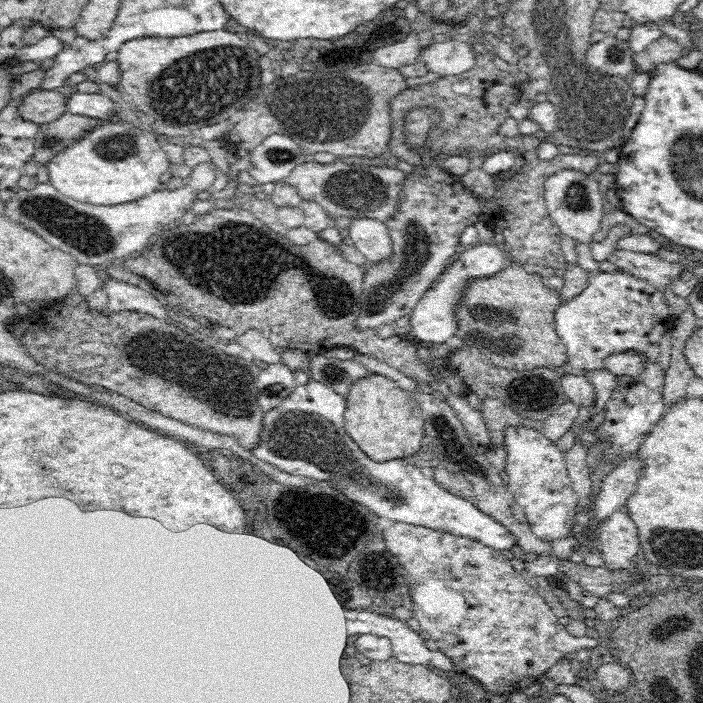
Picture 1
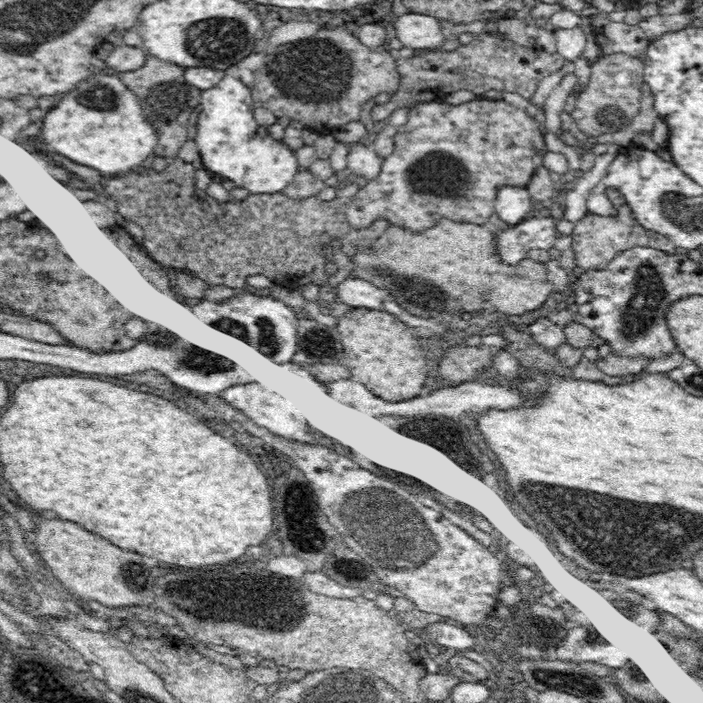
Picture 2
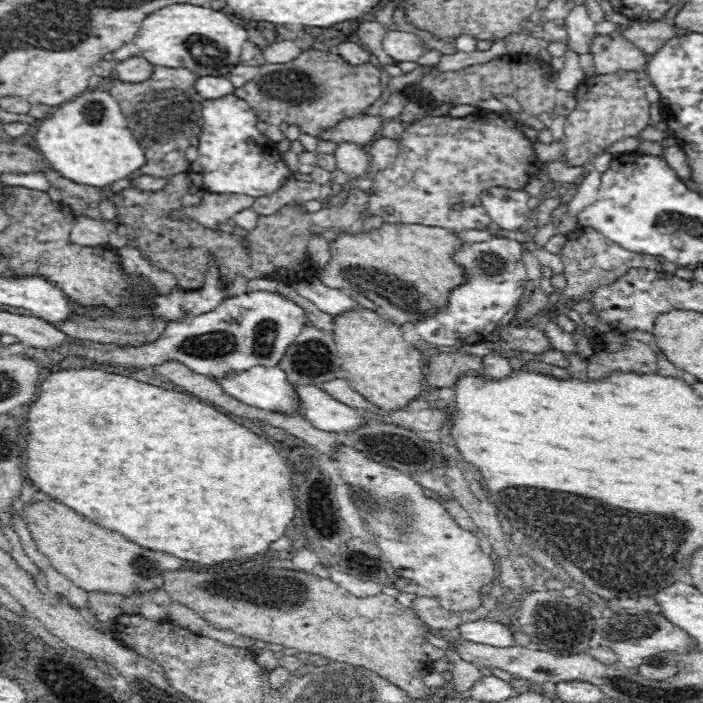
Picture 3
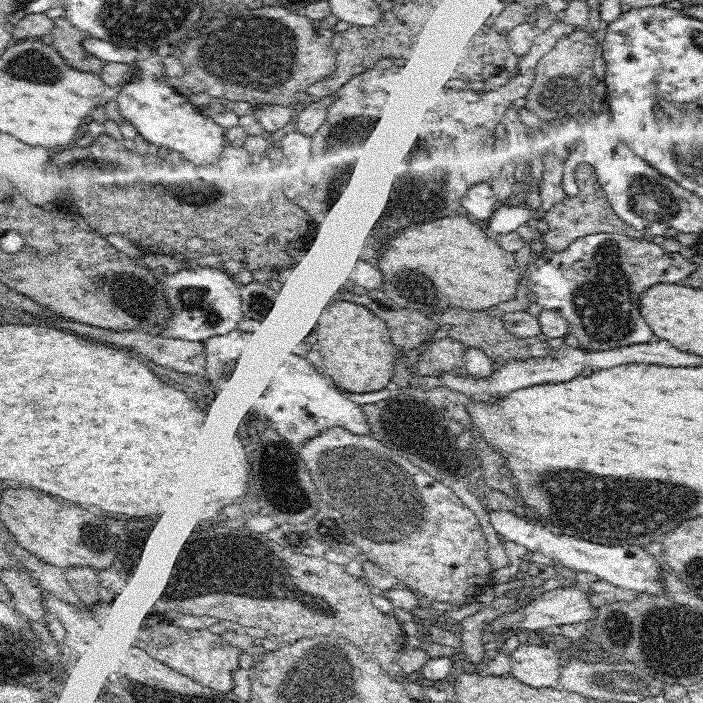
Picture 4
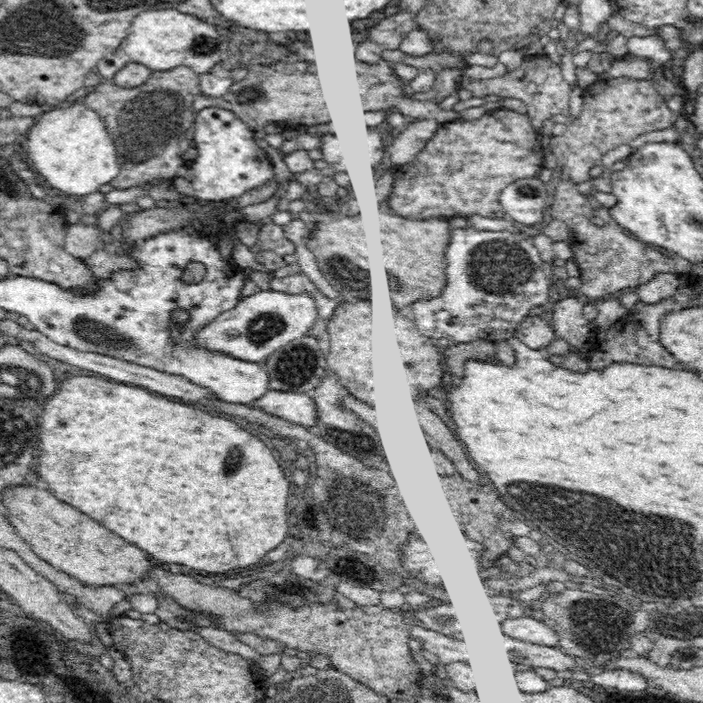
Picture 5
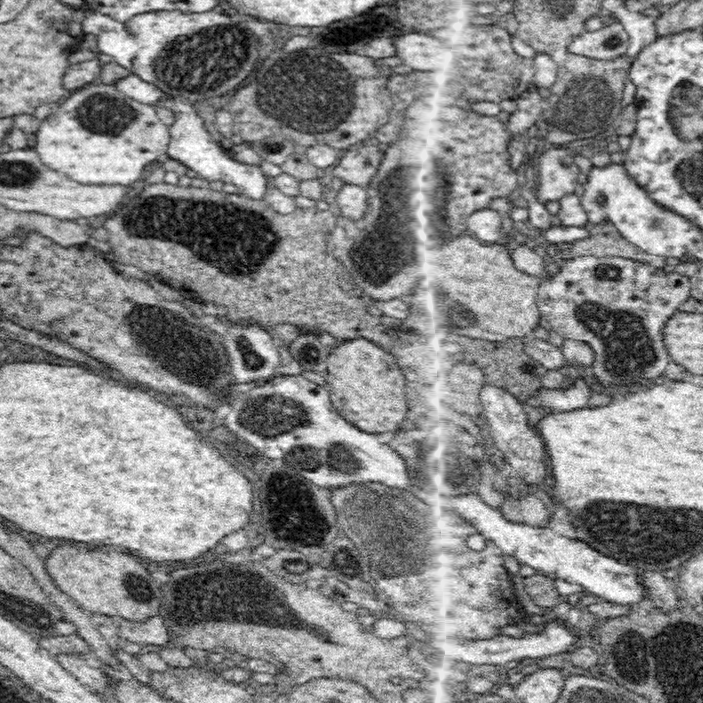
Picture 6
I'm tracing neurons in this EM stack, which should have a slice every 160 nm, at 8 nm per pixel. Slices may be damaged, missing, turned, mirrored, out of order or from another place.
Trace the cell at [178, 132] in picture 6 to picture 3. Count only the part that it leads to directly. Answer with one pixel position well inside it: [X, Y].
[234, 158]

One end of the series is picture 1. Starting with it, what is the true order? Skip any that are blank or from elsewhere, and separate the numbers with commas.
1, 6, 4, 2, 3, 5

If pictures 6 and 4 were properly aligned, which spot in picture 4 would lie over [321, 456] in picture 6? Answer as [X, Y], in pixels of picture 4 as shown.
[302, 422]

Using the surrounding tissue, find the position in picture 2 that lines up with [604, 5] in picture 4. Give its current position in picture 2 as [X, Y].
[643, 26]

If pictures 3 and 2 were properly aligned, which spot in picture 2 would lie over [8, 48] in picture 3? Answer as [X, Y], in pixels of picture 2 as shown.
[14, 40]

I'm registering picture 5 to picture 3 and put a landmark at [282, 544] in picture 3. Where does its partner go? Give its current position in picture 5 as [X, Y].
[266, 548]

